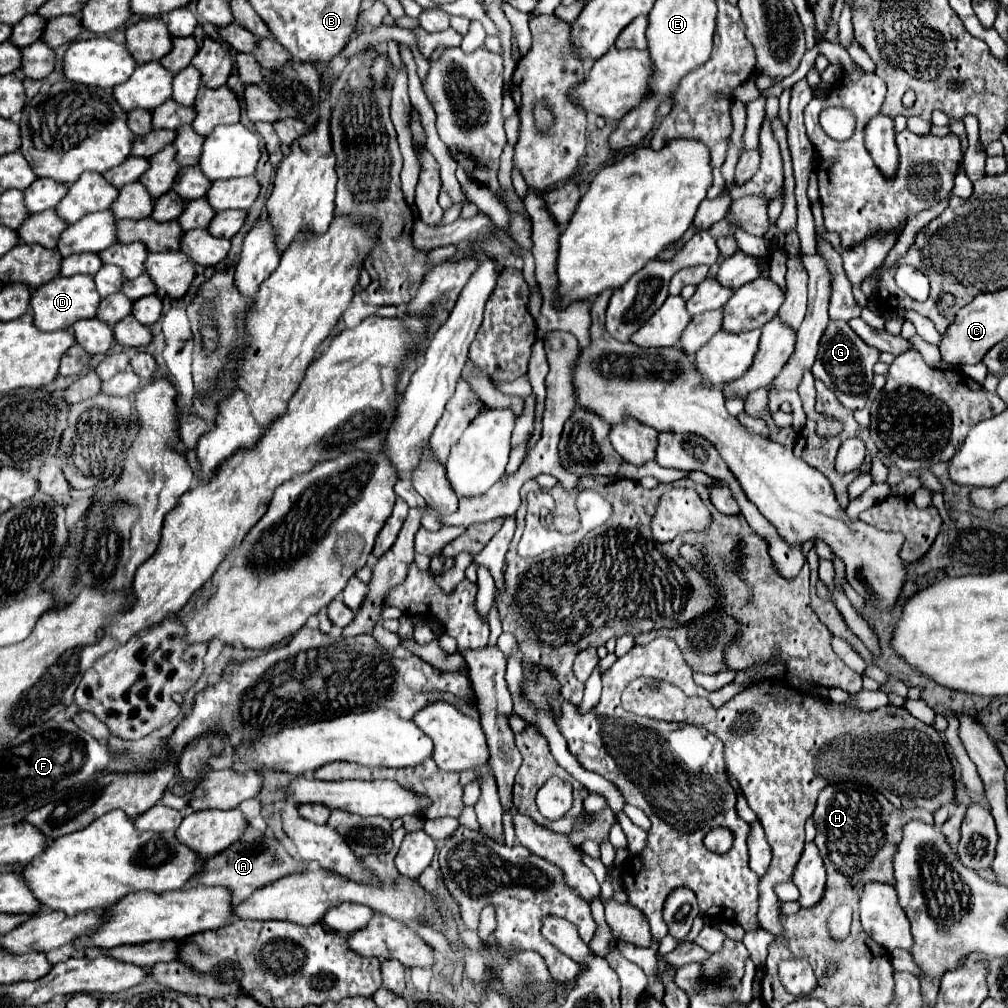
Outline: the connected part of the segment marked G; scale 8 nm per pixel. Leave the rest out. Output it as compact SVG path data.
M830 321L826 333L820 339L820 351L818 351L816 363L812 367L812 375L816 379L824 381L824 385L828 385L828 389L832 389L836 393L836 397L840 399L840 403L844 407L856 411L866 405L868 391L872 389L872 377L874 377L872 367L878 361L878 355L880 355L880 351L864 345L864 341L860 341L860 337L856 337L856 333L852 333L848 323Z

